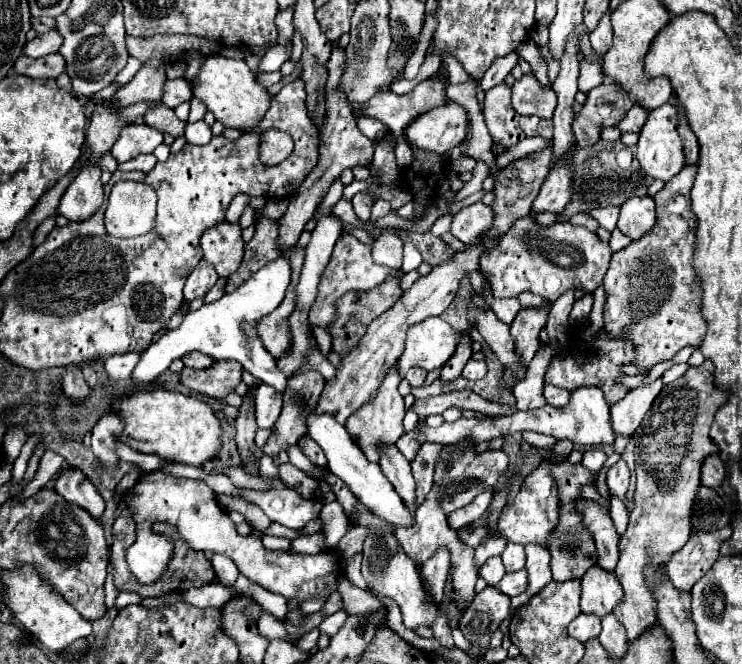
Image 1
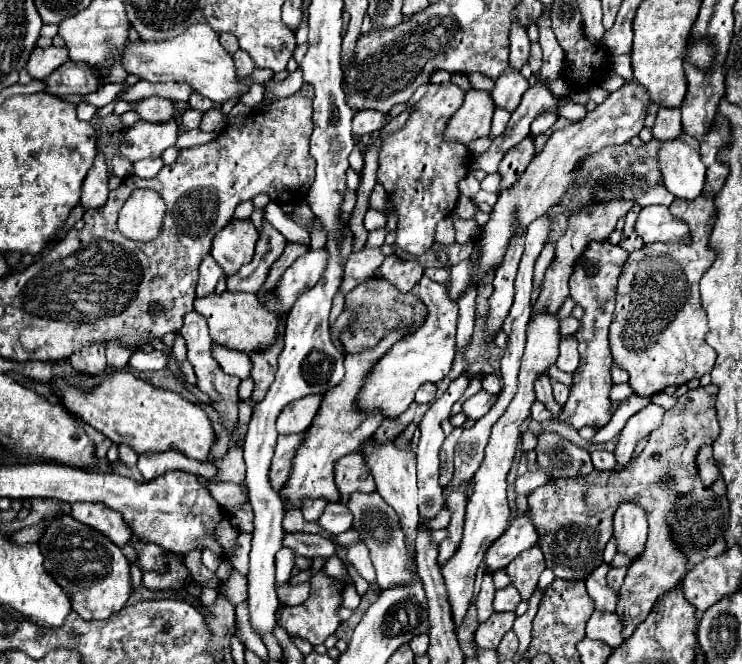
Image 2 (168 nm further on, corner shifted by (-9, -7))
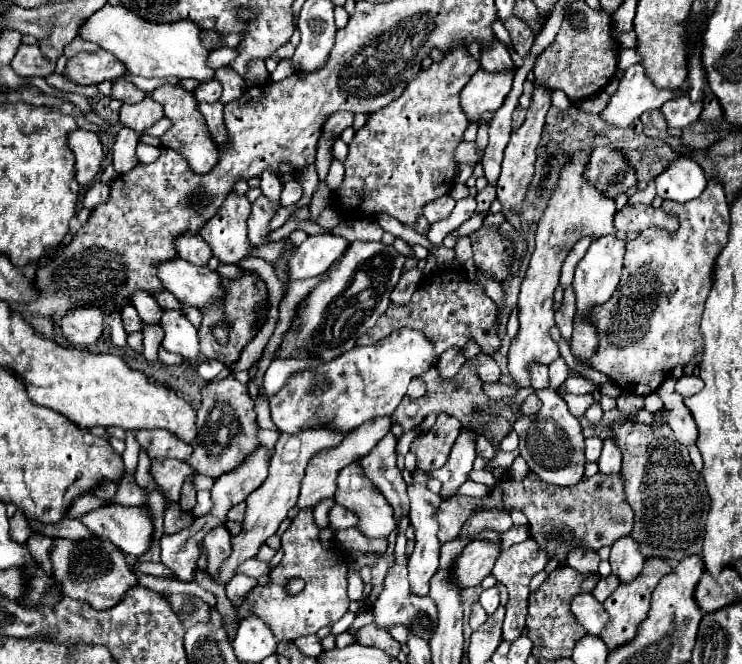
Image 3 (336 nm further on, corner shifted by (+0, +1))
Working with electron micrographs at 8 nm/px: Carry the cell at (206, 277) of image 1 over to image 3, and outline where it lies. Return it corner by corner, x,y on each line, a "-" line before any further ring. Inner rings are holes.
199,235
175,237
175,249
177,249
179,257
189,259
189,263
195,263
195,265
207,265
207,261
213,255
211,247

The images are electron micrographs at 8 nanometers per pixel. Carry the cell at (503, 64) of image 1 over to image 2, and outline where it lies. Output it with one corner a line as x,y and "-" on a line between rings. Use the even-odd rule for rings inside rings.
514,23
510,31
510,69
520,71
522,65
528,61
528,53
530,39
526,35
526,29
520,23

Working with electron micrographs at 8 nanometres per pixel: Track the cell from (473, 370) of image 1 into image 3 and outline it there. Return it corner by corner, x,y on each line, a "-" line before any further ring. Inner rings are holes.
481,353
481,355
477,357
477,367
475,367
475,371
477,371
477,375
479,375
479,379
481,379
483,383
495,383
495,381
499,381
499,377
501,377
499,365
497,365
489,355
485,355
485,353

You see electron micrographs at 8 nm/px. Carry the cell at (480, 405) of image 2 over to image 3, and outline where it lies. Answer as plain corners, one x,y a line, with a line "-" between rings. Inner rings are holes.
485,383
483,385
483,391
487,397
491,399
503,399
503,397
515,397
517,391
519,391
519,385
513,383
513,385
503,385
503,383

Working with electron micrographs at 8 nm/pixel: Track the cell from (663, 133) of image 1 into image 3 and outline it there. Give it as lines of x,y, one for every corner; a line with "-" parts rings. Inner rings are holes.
679,157
669,165
665,173
655,179
655,187
661,199
687,203
705,191
707,179
703,175
703,169
693,159

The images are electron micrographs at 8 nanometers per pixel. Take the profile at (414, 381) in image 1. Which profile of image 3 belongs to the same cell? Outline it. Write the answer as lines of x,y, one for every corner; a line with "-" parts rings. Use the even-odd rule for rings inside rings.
415,377
415,379
409,383
407,395
409,395
411,399
419,399
419,397
423,397
425,393
427,393
427,385
425,385
425,381
419,379
419,377

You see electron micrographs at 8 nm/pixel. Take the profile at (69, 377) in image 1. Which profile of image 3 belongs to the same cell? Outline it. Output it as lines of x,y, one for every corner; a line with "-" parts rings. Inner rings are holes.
75,307
61,317
59,325
67,341
89,347
103,331
103,311
99,307

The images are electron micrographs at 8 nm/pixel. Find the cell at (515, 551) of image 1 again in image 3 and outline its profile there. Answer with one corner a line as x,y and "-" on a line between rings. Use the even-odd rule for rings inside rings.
527,539
523,543
511,545
509,549
503,549
497,557
497,563
493,567
493,577
503,583
509,589
509,601
507,601
507,613
505,613
505,621
503,621
503,639
505,641
515,641
517,637
521,637
523,629
525,629
525,619
527,619
527,597
531,593
529,589
529,581
533,575
537,575
539,571
543,571
549,563
549,555
545,549
541,549
535,539

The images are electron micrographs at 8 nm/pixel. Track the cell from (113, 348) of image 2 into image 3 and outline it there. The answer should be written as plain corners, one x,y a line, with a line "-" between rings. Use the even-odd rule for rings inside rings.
127,303
121,311
123,311
123,323
125,323
125,331
127,333
133,333
133,331
141,331
143,329
141,317
139,317
137,309
131,303

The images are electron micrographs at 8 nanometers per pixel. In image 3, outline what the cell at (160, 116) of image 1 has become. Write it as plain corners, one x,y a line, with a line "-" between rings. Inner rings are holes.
125,77
115,79
113,83
113,99
119,99
123,103
139,103
139,99
143,99
143,91
137,89
131,81
127,81

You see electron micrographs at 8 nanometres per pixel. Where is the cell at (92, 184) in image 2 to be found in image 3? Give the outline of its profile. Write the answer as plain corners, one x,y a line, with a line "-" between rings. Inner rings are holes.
77,127
67,137
69,149
75,153
75,167
77,167
77,181
81,187
91,187
93,177
99,173
103,161
103,145
93,131

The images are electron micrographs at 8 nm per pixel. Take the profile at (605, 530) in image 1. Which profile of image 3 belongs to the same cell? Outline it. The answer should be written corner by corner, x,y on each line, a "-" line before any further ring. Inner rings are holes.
615,575
601,577
601,581
599,581
597,587
593,589
593,597
595,597
599,603
603,603
617,587
619,587
619,579
615,579

